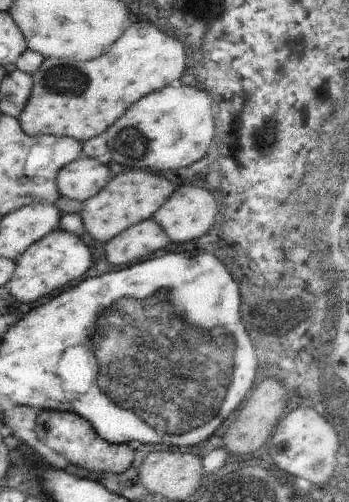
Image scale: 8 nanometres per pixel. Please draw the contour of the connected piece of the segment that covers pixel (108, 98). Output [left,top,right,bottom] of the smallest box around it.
[18,22,186,143]

